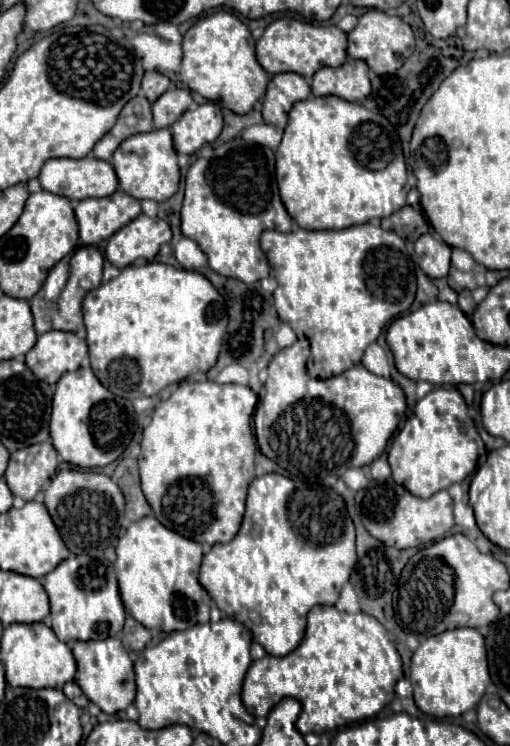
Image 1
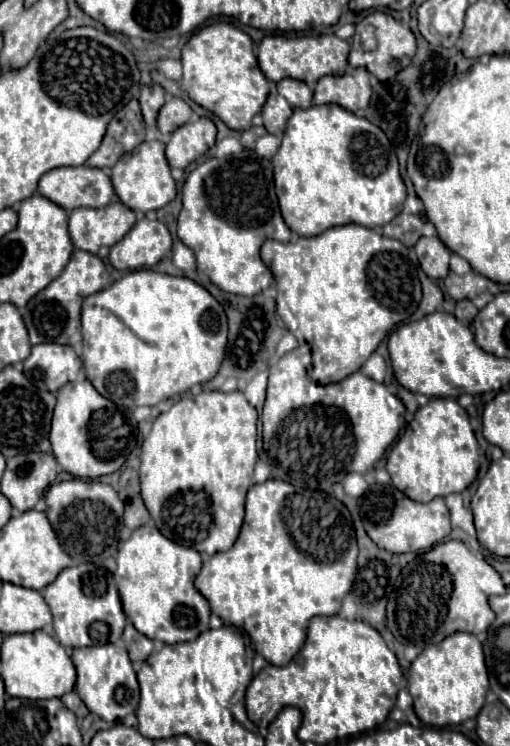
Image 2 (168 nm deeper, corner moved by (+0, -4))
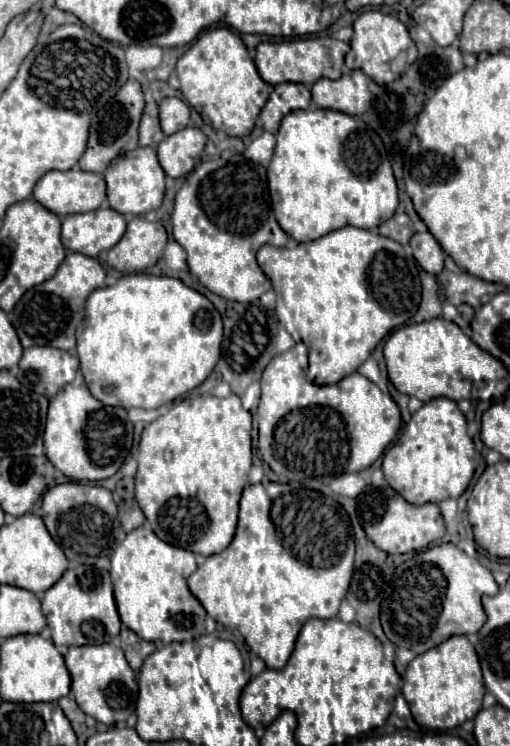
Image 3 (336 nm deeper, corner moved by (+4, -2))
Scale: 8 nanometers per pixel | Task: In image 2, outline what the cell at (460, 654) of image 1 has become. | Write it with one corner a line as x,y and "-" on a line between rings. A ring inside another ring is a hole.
456,632
438,644
426,646
412,662
408,672
408,690
412,694
413,709
428,726
454,726
468,718
476,718
484,706
488,686
482,644
468,632

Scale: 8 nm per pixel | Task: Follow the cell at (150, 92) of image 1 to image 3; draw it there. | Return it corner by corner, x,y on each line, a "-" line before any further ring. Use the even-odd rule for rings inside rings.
156,102
146,104
142,122
140,122
140,146
156,146
164,140
164,132
158,122
158,106

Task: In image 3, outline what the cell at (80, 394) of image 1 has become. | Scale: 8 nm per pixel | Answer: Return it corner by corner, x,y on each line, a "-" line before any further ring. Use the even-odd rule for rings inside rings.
66,384
52,400
50,400
50,408
48,408
48,418
46,418
46,430
44,430
44,448
46,448
46,456
48,460
68,478
76,480
76,482
98,482
104,478
110,478
118,472
118,468
122,466
126,454
130,452
132,440
130,444
126,442
126,428
122,424
122,420
114,414
112,408
106,408
104,404
100,404
86,386
72,386

